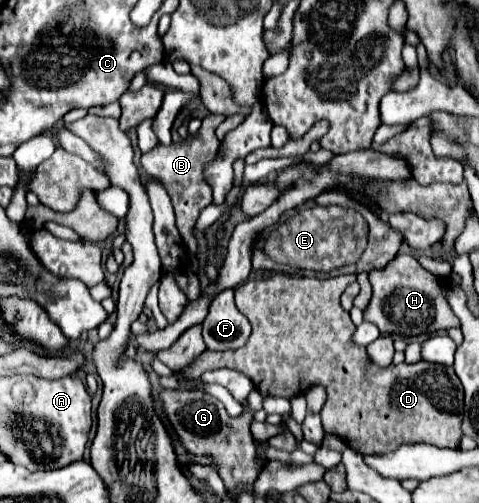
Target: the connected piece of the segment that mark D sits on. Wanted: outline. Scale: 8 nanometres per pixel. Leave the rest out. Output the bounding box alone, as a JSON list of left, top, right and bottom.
[179,273,463,455]

